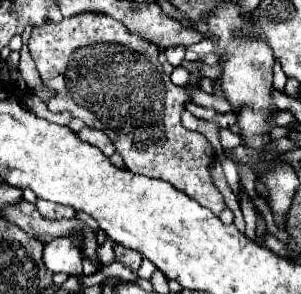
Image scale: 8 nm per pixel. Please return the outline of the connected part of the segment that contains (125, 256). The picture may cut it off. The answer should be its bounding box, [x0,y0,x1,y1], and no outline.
[113,245,143,273]

